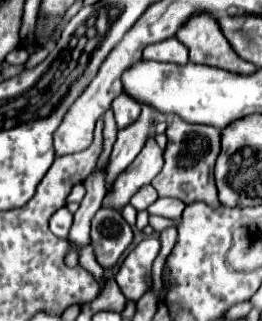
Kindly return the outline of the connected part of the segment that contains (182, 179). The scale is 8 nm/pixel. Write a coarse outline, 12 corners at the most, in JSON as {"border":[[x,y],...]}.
{"border":[[172,118],[158,196],[220,206],[220,130]]}

